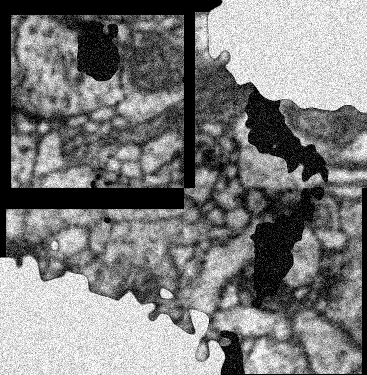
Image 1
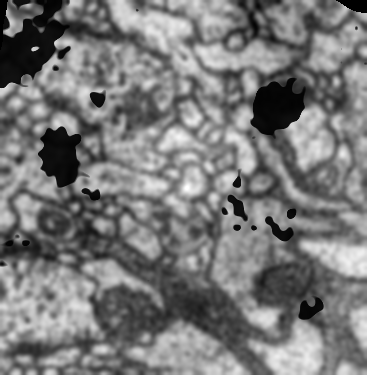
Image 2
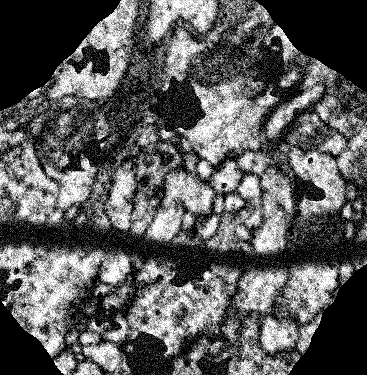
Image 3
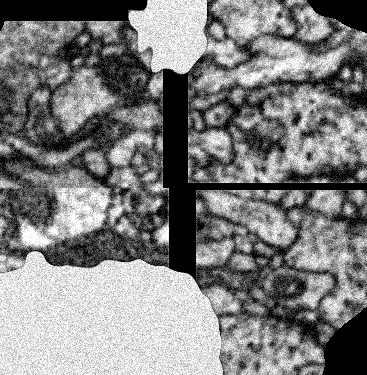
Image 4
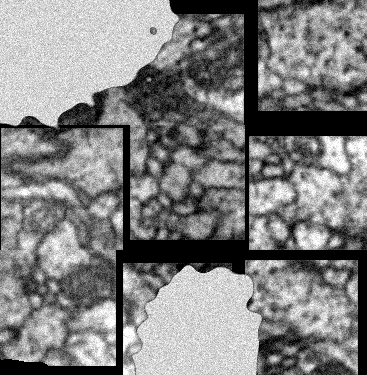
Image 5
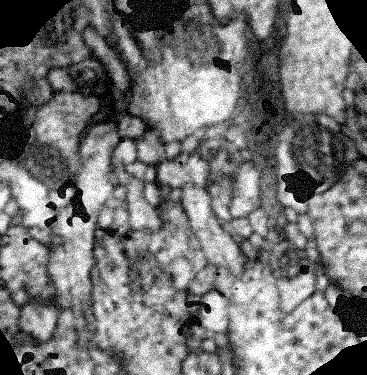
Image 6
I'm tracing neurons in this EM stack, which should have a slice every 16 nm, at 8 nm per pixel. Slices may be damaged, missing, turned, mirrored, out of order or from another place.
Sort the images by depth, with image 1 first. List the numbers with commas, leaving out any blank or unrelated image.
1, 6, 3, 5, 4, 2

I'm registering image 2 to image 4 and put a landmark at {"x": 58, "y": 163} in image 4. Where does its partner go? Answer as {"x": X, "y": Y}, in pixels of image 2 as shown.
{"x": 295, "y": 202}

